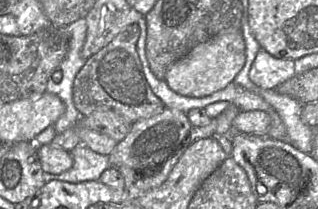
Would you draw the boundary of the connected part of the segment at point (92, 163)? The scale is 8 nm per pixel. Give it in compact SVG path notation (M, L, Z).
M80 144L70 151L73 166L61 174L45 174L45 181L59 180L70 183L97 181L101 174L110 168L109 157L95 153Z

